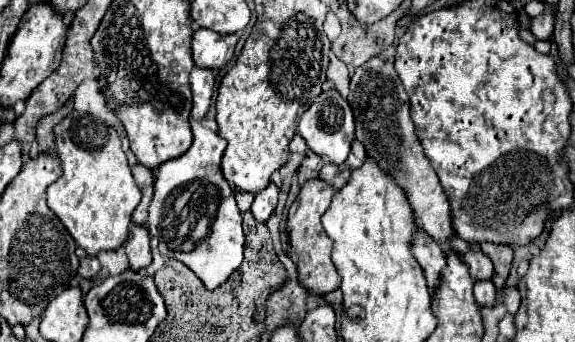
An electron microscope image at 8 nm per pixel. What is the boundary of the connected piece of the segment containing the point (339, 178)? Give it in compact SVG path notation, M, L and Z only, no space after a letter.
M352 153L349 154L347 160L341 165L335 165L335 163L325 163L323 165L323 169L321 169L321 179L325 181L325 183L329 183L331 187L335 187L335 189L341 189L345 183L347 183L347 179L349 179L349 175L351 173L361 167L363 161L359 160Z

